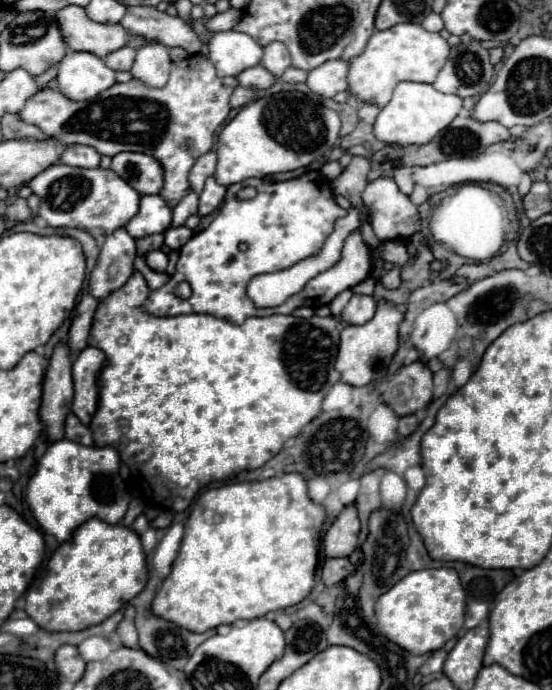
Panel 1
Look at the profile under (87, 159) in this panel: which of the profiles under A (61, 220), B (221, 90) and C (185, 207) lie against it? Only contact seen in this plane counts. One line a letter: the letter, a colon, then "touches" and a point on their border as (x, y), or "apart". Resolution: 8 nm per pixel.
A: touches (78, 167)
B: touches (87, 146)
C: apart

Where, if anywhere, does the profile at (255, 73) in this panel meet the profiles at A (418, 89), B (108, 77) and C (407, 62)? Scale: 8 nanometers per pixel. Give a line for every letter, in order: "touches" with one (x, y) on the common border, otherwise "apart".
A: apart
B: apart
C: apart

